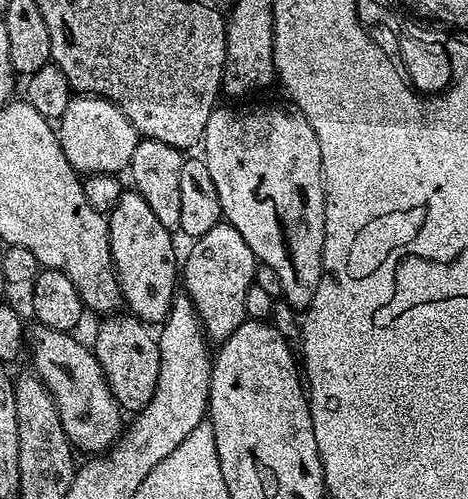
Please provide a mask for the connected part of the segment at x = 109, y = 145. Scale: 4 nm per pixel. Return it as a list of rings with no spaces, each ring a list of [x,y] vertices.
[[[73,96],[58,118],[61,153],[81,175],[116,175],[119,169],[120,172],[127,170],[137,140],[136,128],[122,115],[115,102],[104,97]]]

